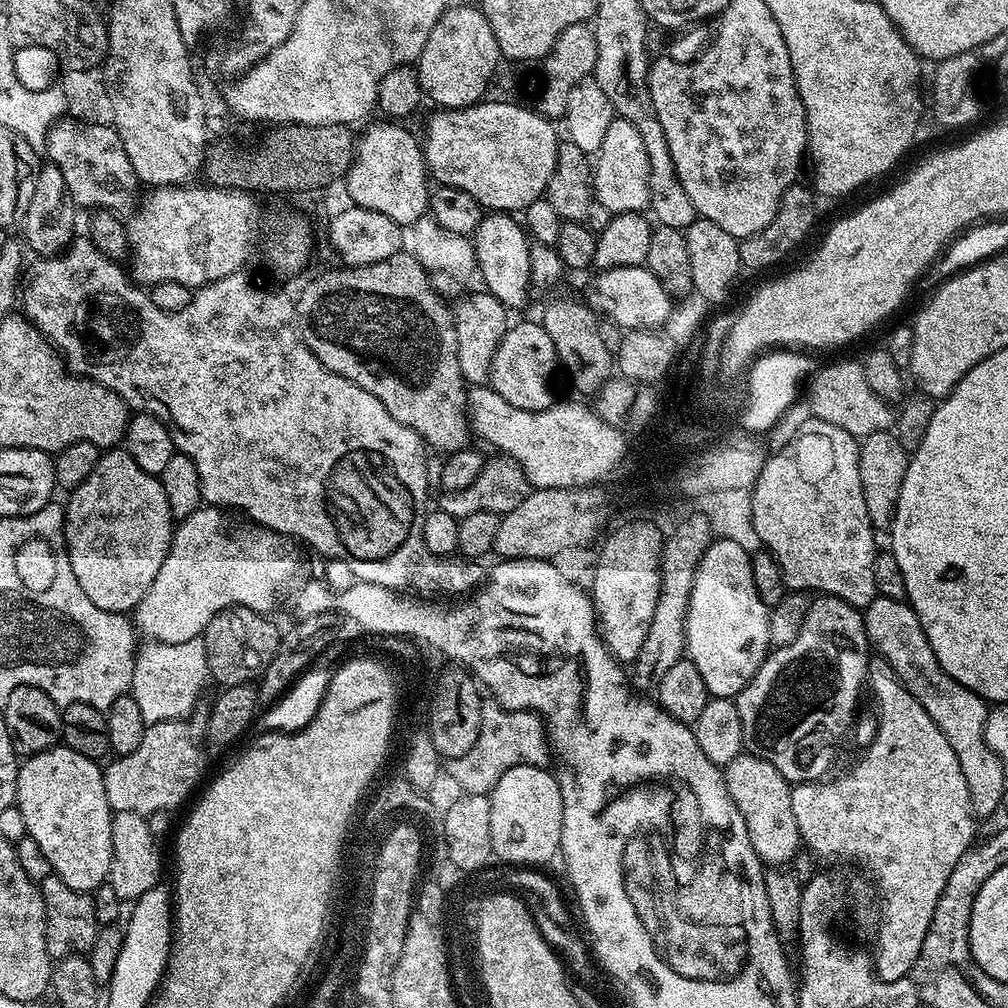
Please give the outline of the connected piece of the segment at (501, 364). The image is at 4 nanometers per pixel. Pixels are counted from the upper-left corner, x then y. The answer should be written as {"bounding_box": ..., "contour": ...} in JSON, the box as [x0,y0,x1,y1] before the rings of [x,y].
{"bounding_box":[488,320,558,414],"contour":[[[524,320],[521,324],[513,323],[506,330],[502,342],[498,342],[498,350],[494,350],[494,362],[488,375],[490,386],[510,406],[514,406],[522,414],[541,412],[553,407],[552,375],[558,372],[558,361],[554,342],[550,342],[550,334],[546,334],[543,323]]]}

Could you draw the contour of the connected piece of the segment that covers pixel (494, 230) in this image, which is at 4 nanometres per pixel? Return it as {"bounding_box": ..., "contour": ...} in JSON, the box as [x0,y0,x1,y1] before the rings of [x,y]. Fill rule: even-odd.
{"bounding_box":[474,211,533,310],"contour":[[[489,211],[474,233],[476,267],[484,279],[483,287],[509,310],[520,308],[528,300],[528,288],[533,287],[530,274],[530,237],[521,221],[507,212]]]}

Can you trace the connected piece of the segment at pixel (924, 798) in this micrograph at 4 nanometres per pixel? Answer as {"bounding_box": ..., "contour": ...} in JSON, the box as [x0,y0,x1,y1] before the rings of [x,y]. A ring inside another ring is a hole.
{"bounding_box":[790,659,972,982],"contour":[[[869,659],[866,688],[872,691],[876,712],[880,715],[872,745],[853,766],[852,772],[845,776],[829,784],[809,782],[795,785],[790,806],[794,806],[794,822],[798,822],[803,847],[809,848],[820,862],[853,860],[856,864],[865,864],[872,871],[877,884],[875,887],[882,897],[878,908],[880,929],[876,932],[876,952],[871,953],[872,964],[878,978],[898,982],[911,973],[918,950],[922,950],[926,930],[930,930],[930,918],[934,918],[934,906],[942,894],[942,886],[946,886],[946,878],[950,878],[950,870],[956,865],[956,840],[972,832],[970,825],[960,825],[960,820],[972,816],[972,807],[966,774],[962,774],[962,766],[958,766],[958,754],[954,754],[950,742],[946,742],[946,734],[934,726],[934,718],[922,710],[914,694],[903,688],[885,660]]]}

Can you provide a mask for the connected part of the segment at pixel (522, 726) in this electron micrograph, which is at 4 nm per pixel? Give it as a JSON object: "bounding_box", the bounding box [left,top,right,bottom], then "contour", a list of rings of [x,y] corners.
{"bounding_box":[450,702,550,796],"contour":[[[492,702],[483,709],[480,737],[477,744],[468,754],[451,761],[450,768],[452,768],[452,776],[456,779],[460,790],[482,796],[491,793],[492,787],[502,778],[502,774],[506,774],[506,770],[519,764],[533,764],[543,768],[549,763],[547,760],[550,760],[550,745],[544,721],[535,712],[512,712],[510,709],[502,708],[499,704]]]}

